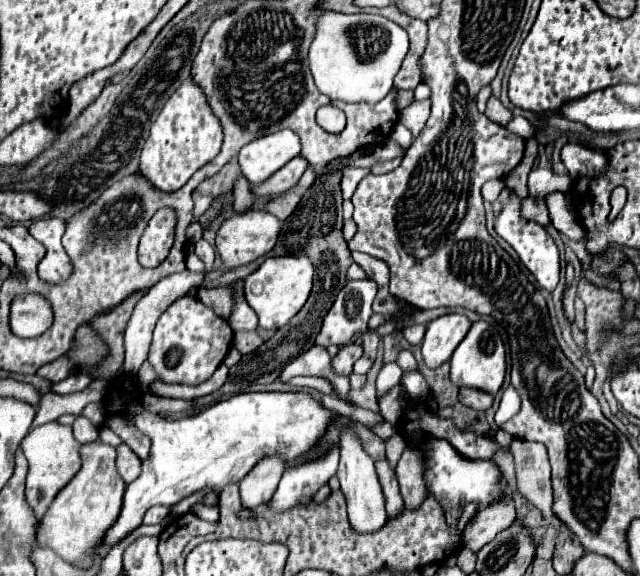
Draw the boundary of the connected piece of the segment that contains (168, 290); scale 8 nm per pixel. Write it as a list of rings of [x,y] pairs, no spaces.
[[[183,271],[183,273],[177,273],[177,275],[169,275],[169,277],[163,277],[157,285],[153,285],[149,289],[149,293],[135,305],[133,309],[133,315],[127,323],[127,329],[125,329],[125,373],[137,373],[139,367],[143,365],[143,361],[147,359],[147,353],[149,353],[149,345],[151,345],[151,335],[153,335],[153,329],[159,321],[159,317],[163,315],[163,311],[179,297],[187,295],[187,291],[191,287],[199,287],[203,281],[205,281],[205,275],[207,271],[201,271],[201,273],[191,273],[191,271]]]

